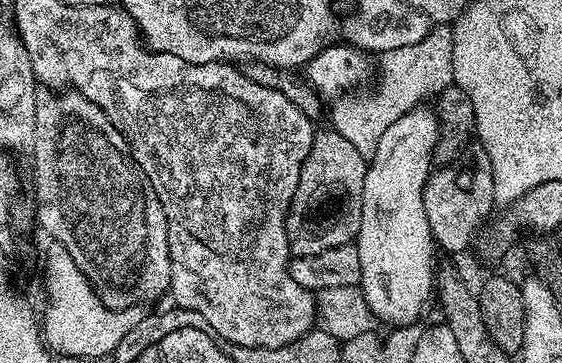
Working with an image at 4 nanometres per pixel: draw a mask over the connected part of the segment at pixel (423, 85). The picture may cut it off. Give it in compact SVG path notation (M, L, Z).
M442 26L428 32L422 42L414 45L396 47L382 53L379 57L379 90L365 96L357 104L357 113L354 116L337 116L332 127L359 154L366 158L372 157L374 150L379 146L379 138L387 131L391 122L397 122L403 114L413 108L420 107L427 96L437 96L445 88L452 87L454 76L454 34L452 27Z

